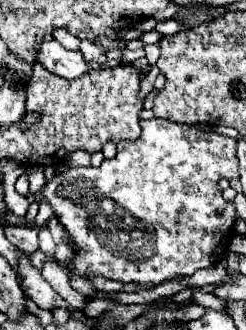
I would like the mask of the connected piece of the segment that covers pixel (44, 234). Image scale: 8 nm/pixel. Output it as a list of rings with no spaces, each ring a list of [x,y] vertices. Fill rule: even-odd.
[[[40,229],[40,237],[38,239],[40,239],[40,251],[44,251],[48,257],[52,257],[54,249],[56,249],[56,243],[54,243],[50,231],[48,229]]]

